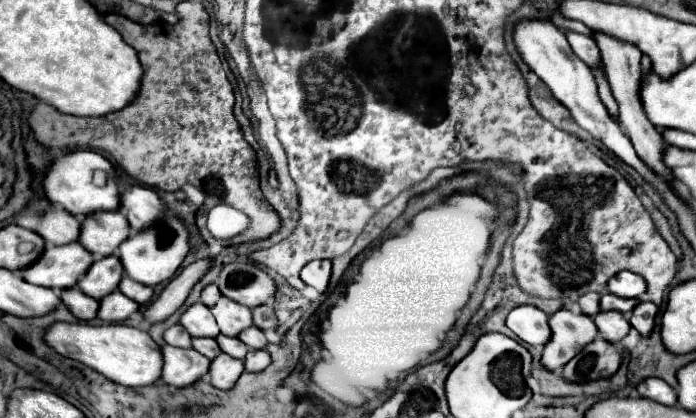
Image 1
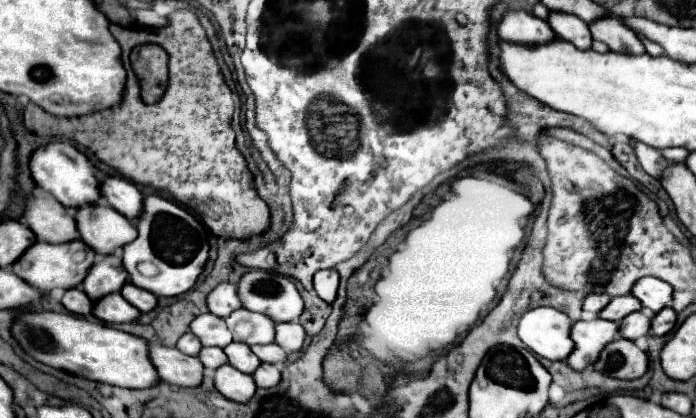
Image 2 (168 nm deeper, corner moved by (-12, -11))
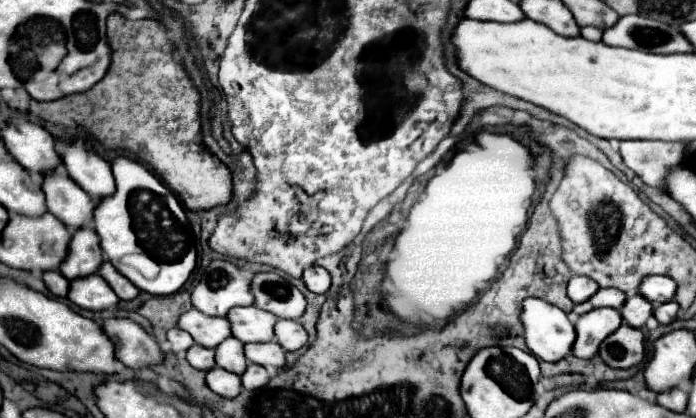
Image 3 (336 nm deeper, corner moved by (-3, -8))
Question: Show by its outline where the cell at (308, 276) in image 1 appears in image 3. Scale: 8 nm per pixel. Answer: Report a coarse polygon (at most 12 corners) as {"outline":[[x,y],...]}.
{"outline":[[321,266],[303,272],[303,282],[311,292],[325,294],[331,276]]}

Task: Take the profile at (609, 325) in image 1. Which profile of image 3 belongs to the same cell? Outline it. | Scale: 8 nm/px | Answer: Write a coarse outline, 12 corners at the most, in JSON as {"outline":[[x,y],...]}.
{"outline":[[639,292],[629,296],[621,308],[633,328],[643,328],[653,316],[653,304]]}

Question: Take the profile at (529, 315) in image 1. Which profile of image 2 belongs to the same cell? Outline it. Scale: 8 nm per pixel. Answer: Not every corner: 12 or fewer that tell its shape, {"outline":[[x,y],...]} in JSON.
{"outline":[[536,307],[520,319],[518,337],[536,355],[566,359],[572,323],[562,311]]}

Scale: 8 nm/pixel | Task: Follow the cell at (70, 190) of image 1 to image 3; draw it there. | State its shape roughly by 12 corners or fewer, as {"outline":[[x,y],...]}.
{"outline":[[9,122],[1,138],[31,172],[61,166],[53,136],[33,122]]}

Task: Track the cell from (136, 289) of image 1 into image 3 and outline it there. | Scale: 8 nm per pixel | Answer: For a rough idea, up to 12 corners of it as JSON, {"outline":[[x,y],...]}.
{"outline":[[109,262],[99,266],[107,280],[121,300],[133,300],[139,290],[121,276]]}

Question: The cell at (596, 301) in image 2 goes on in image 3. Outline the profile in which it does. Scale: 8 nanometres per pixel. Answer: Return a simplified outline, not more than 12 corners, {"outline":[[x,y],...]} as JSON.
{"outline":[[571,276],[567,296],[575,304],[589,300],[599,286],[587,276]]}

